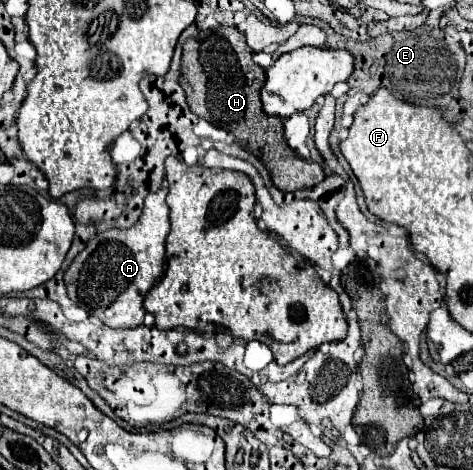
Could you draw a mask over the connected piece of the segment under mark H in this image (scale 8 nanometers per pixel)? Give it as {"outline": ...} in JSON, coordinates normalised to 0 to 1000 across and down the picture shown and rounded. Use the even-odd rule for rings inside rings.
{"outline":[[[461,55],[440,68],[440,81],[436,68],[414,81],[397,81],[389,89],[381,166],[397,226],[414,247],[490,281],[516,319],[529,319],[562,349],[592,404],[622,409],[634,400],[660,400],[689,379],[685,362],[677,349],[634,336],[600,298],[596,255],[558,238],[550,213],[558,149],[533,128],[533,115],[533,102],[520,94],[503,60]]]}

